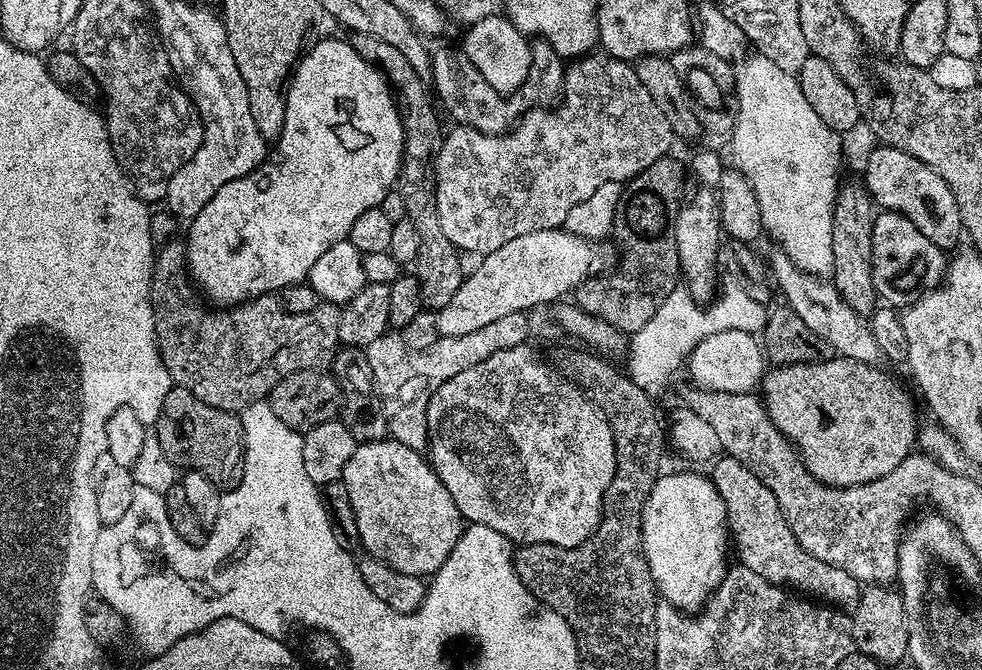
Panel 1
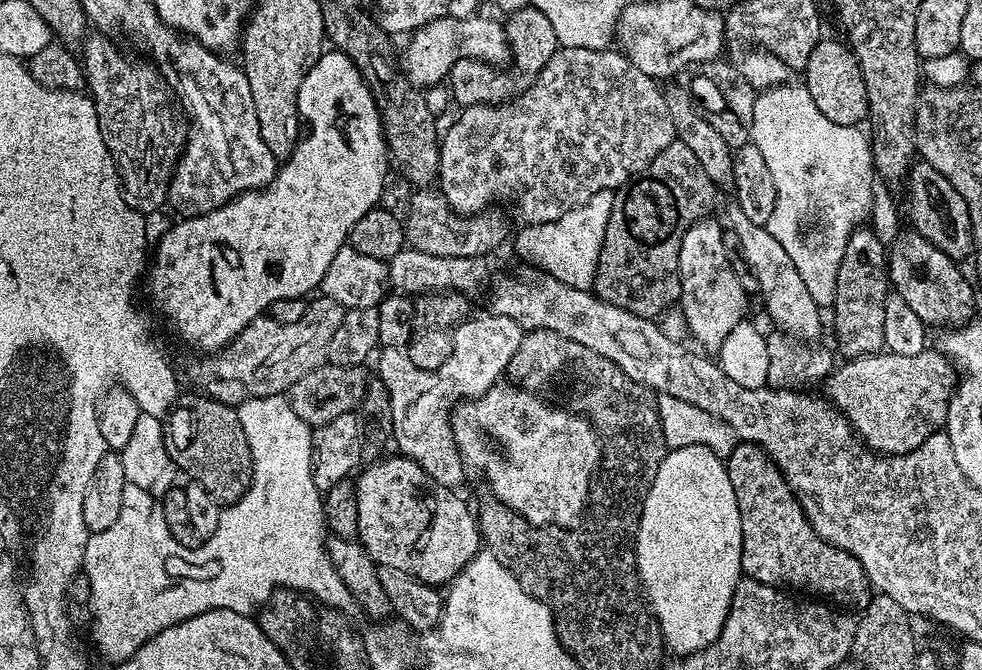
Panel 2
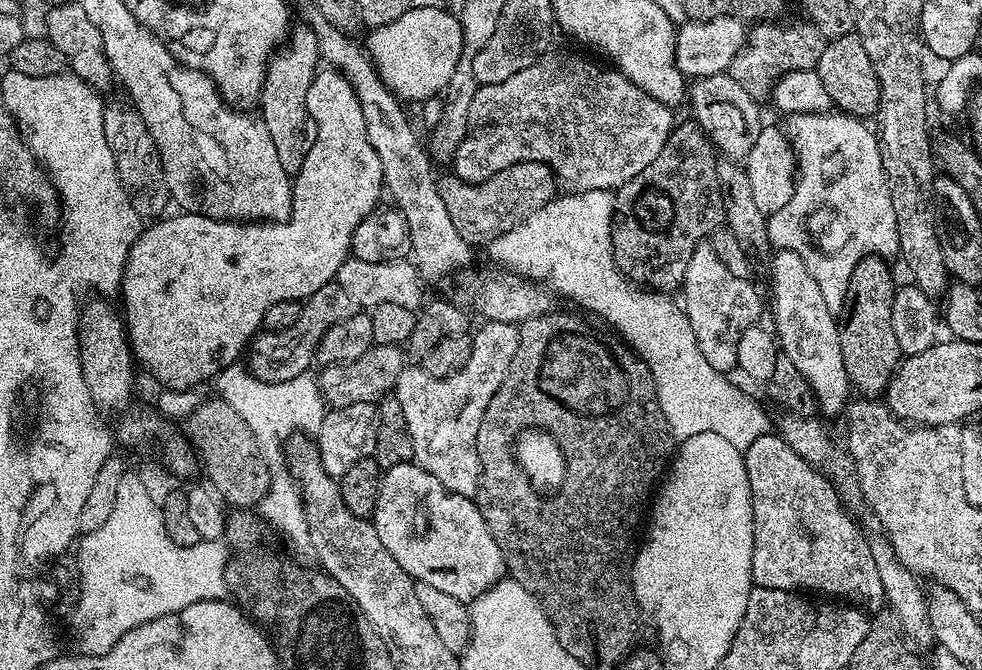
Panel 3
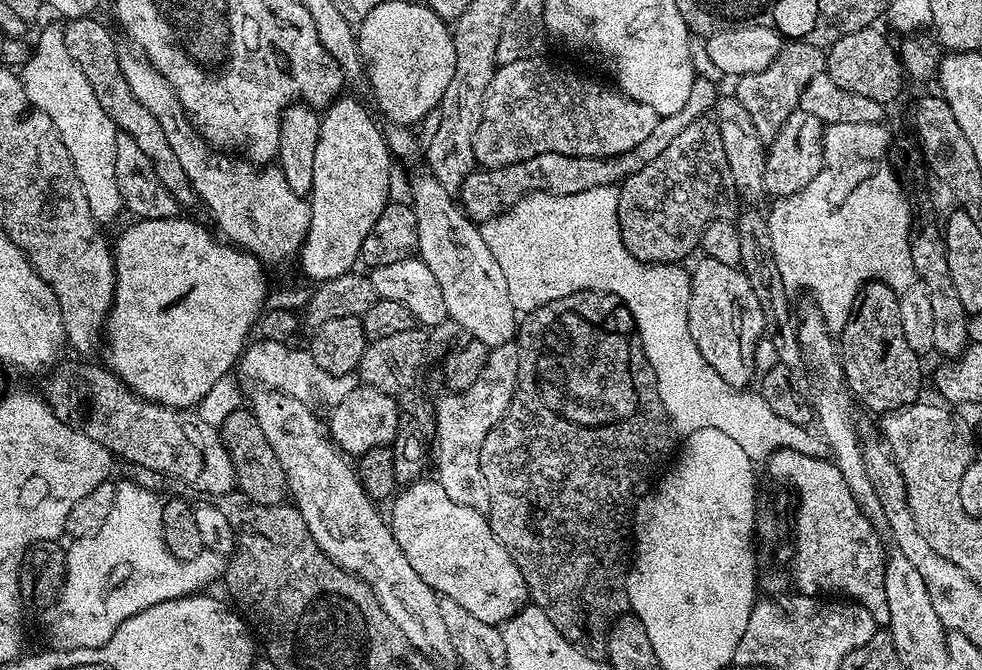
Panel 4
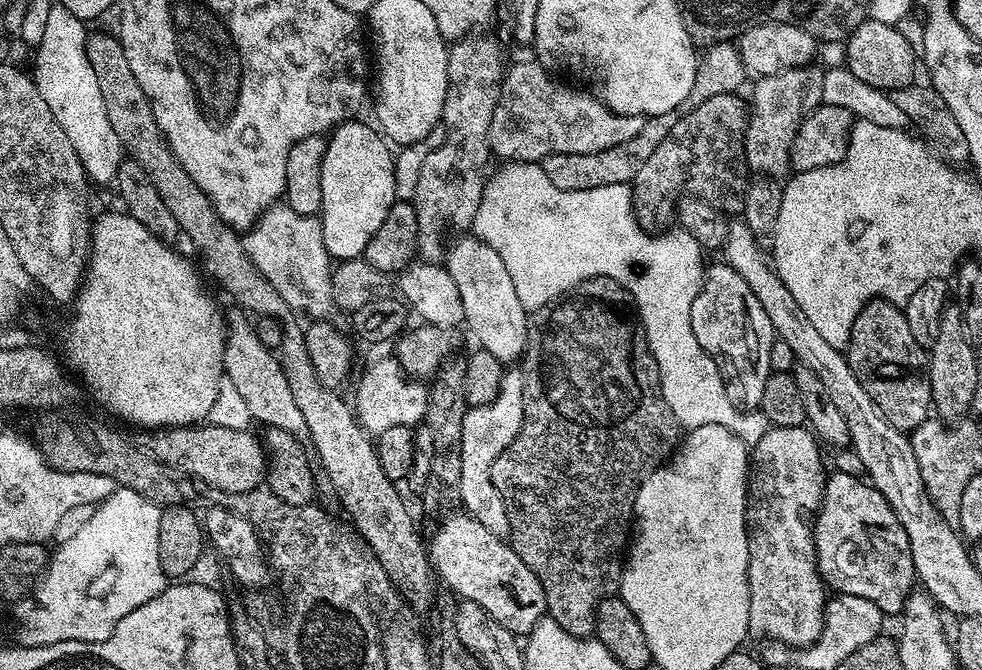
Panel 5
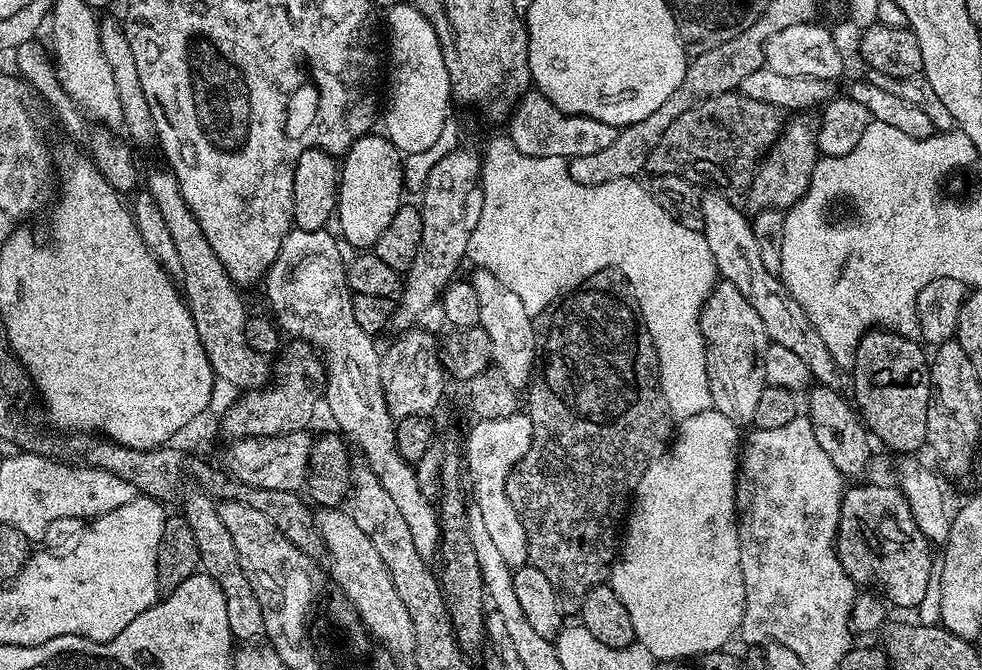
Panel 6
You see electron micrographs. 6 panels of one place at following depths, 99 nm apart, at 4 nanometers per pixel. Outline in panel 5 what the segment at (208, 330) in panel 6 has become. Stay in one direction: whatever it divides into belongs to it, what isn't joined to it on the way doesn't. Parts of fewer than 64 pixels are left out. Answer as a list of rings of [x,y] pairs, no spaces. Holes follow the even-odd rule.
[[[243,311],[228,312],[224,338],[224,374],[242,394],[253,421],[269,424],[280,434],[300,434],[305,431],[302,410],[298,410],[290,394],[290,385],[283,374],[277,353],[262,346],[253,321]]]

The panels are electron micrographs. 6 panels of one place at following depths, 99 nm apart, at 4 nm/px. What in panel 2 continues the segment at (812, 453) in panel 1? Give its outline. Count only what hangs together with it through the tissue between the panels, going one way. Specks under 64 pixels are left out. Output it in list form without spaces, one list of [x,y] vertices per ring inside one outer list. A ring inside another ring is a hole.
[[[887,350],[870,356],[854,356],[843,361],[844,365],[833,367],[828,375],[827,399],[843,412],[857,437],[871,451],[886,456],[901,456],[926,442],[935,432],[944,428],[948,417],[948,403],[952,390],[958,383],[954,365],[943,352],[925,350],[918,354],[894,354]]]

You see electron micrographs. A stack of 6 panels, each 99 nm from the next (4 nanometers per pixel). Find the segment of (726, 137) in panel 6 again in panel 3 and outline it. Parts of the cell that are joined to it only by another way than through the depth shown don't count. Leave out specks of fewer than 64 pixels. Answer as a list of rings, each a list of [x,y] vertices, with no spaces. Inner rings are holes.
[[[695,122],[677,123],[668,136],[666,146],[662,146],[662,154],[658,154],[658,158],[654,158],[654,162],[650,162],[642,174],[634,174],[630,182],[615,189],[612,201],[612,253],[620,273],[633,284],[667,293],[671,293],[672,288],[679,289],[684,283],[690,254],[725,223],[717,159],[717,151],[700,125]]]

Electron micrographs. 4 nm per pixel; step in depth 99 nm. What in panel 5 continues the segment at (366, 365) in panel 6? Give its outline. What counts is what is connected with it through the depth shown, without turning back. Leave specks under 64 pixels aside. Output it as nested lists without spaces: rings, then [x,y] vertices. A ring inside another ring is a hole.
[[[277,202],[243,233],[242,239],[254,266],[262,270],[266,282],[270,282],[297,313],[305,312],[313,321],[323,321],[337,311],[332,297],[334,261],[326,250],[319,215],[295,212],[291,204]]]

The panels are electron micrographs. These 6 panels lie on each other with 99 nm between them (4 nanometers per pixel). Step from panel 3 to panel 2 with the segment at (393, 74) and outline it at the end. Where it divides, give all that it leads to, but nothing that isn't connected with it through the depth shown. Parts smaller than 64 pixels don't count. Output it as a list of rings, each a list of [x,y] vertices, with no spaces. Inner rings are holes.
[[[477,14],[466,18],[438,18],[429,24],[423,24],[407,37],[408,45],[399,57],[398,64],[402,69],[403,75],[407,76],[409,82],[419,86],[421,89],[428,90],[431,84],[447,81],[448,71],[462,58],[471,60],[482,60],[485,65],[509,63],[512,48],[508,44],[508,35],[504,33],[504,24],[501,21],[491,20],[488,16]]]

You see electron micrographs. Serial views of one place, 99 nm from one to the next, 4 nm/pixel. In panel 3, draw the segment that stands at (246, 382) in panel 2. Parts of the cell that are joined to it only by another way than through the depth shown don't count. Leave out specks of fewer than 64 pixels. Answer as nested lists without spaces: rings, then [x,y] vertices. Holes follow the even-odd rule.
[[[335,282],[322,286],[322,290],[314,290],[314,294],[303,301],[298,322],[290,326],[290,330],[281,332],[265,332],[252,337],[250,351],[246,356],[247,367],[266,382],[284,382],[295,376],[303,376],[309,371],[316,360],[316,348],[323,336],[336,323],[350,318],[358,312],[358,306],[350,298],[346,290]]]

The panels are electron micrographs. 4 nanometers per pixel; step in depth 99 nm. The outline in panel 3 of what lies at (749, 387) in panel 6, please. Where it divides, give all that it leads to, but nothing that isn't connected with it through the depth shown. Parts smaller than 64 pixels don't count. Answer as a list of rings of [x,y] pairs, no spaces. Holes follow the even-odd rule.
[[[703,242],[697,245],[696,249],[690,254],[690,262],[686,266],[682,293],[682,307],[688,316],[690,326],[694,326],[694,338],[698,342],[698,350],[702,350],[702,358],[714,366],[714,370],[725,374],[731,373],[738,364],[738,342],[746,329],[755,325],[760,320],[760,292],[752,285],[753,281],[749,278],[738,278],[738,274],[733,274],[729,268],[714,254],[711,243]]]

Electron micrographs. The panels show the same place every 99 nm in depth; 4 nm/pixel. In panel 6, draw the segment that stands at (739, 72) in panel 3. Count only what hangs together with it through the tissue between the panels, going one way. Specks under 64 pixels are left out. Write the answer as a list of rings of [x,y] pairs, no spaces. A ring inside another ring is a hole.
[[[808,112],[799,113],[785,123],[781,136],[772,145],[764,159],[757,165],[755,176],[746,193],[747,211],[751,215],[769,208],[789,208],[805,196],[812,181],[819,148],[816,145],[819,123],[817,117]]]

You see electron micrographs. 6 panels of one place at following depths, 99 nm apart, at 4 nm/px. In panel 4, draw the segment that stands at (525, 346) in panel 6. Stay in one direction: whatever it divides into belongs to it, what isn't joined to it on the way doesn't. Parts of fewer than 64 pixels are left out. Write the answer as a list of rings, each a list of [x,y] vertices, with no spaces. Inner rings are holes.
[[[431,174],[411,177],[412,199],[418,222],[419,259],[430,266],[438,286],[442,288],[442,302],[446,302],[448,319],[468,330],[473,340],[482,342],[488,349],[513,343],[518,331],[518,313],[510,302],[506,278],[486,246],[477,221],[465,214],[454,199],[453,193]]]

